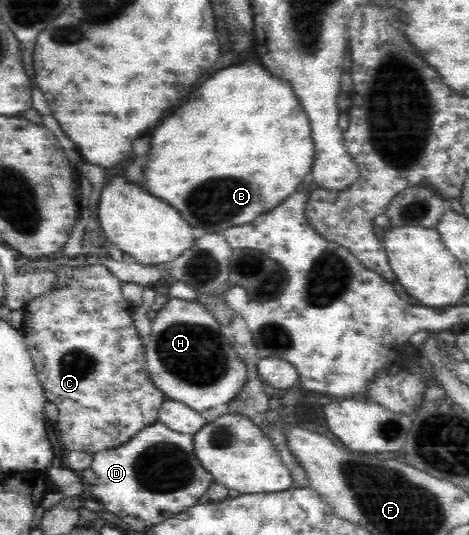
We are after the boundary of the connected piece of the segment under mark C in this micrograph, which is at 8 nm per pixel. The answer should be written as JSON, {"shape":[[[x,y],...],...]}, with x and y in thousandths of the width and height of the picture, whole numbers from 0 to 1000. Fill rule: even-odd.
{"shape":[[[122,495],[122,535],[64,561],[53,574],[45,619],[70,671],[75,699],[98,746],[126,766],[122,796],[139,837],[151,845],[207,847],[267,832],[292,807],[337,789],[343,759],[356,746],[322,712],[313,693],[301,626],[284,600],[286,570],[262,555],[262,525],[226,497]]]}

